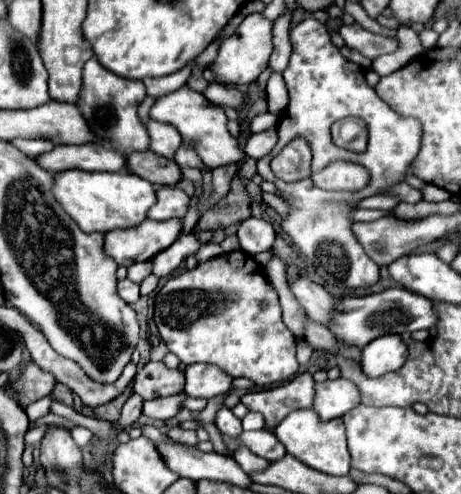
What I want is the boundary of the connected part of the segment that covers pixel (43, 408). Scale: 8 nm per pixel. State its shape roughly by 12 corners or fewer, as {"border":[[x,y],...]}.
{"border":[[50,394],[27,407],[30,425],[50,412]]}

